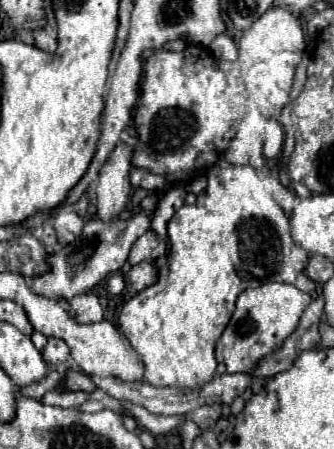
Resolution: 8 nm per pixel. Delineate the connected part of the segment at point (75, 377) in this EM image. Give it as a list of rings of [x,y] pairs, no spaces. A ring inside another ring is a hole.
[[[67,370],[65,386],[69,390],[85,390],[85,392],[91,392],[95,388],[91,376],[87,376],[85,372],[77,372],[77,370]]]

